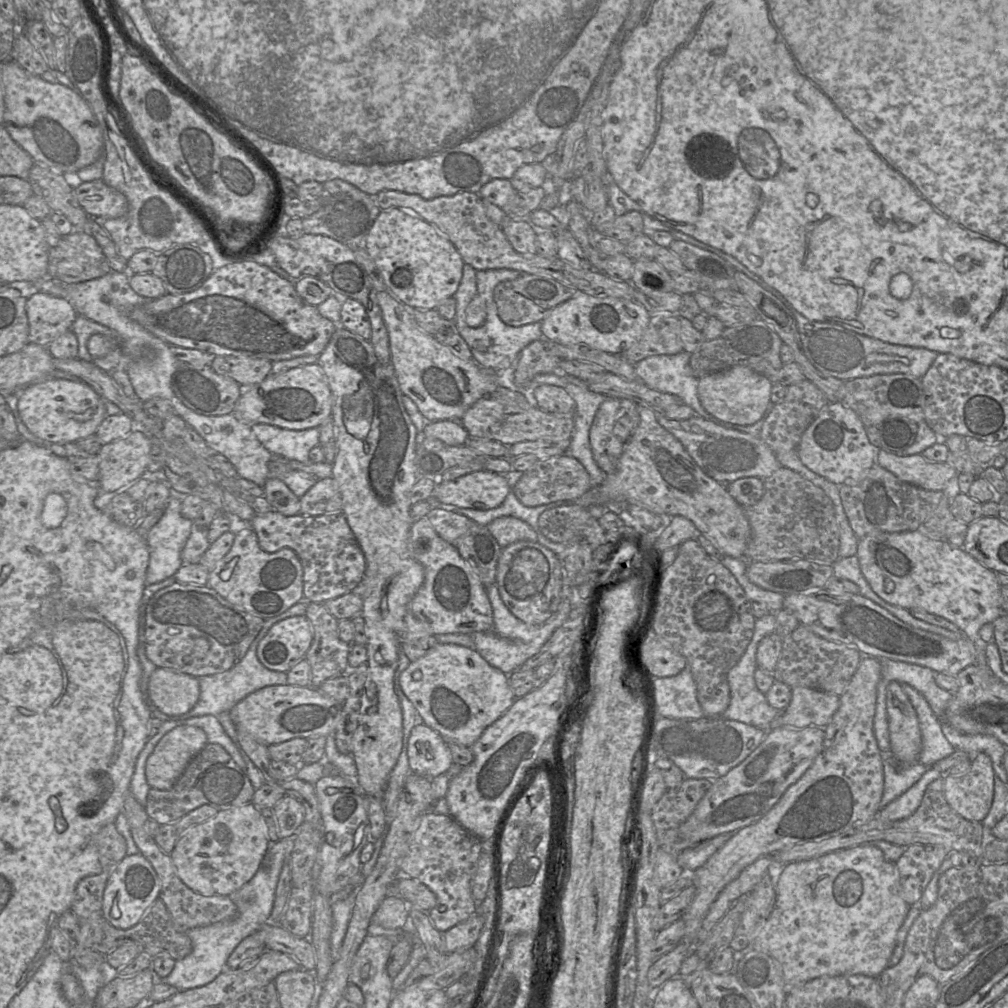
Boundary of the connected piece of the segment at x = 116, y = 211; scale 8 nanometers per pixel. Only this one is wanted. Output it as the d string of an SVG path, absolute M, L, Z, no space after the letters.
M102 180L81 183L74 189L74 195L84 211L94 219L119 218L128 211L126 197Z

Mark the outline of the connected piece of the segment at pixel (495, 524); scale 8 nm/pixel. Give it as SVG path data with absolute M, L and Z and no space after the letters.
M512 516L496 518L486 528L502 548L517 541L538 542L536 532L527 523Z

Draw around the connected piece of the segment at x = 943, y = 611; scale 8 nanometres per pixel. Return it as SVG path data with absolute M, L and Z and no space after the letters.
M918 530L880 532L859 539L856 556L863 576L880 598L904 609L921 609L941 616L957 625L972 642L980 638L979 630L984 624L993 623L1006 613L1001 606L1002 586L996 572L973 558L963 547L956 547L948 541L933 540Z

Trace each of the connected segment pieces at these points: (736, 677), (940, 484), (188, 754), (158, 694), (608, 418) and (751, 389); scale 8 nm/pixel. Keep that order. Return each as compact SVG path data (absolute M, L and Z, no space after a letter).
M751 641L737 664L727 673L731 700L721 716L769 731L780 712L768 703L765 694L756 686L757 647L757 641Z
M880 450L878 463L904 482L926 490L946 492L949 507L951 499L961 493L957 488L958 472L947 462L929 461L922 454L899 455Z
M179 725L167 732L159 740L146 761L145 776L149 786L162 790L171 789L190 760L207 744L206 733L196 726Z
M157 667L150 675L147 700L167 716L189 712L200 696L198 678L168 668Z
M606 397L593 419L589 442L593 458L606 474L614 473L623 452L623 442L613 432L620 399Z
M736 365L700 378L697 393L703 408L719 420L752 425L762 418L771 402L772 386L773 382L766 376L746 366Z

